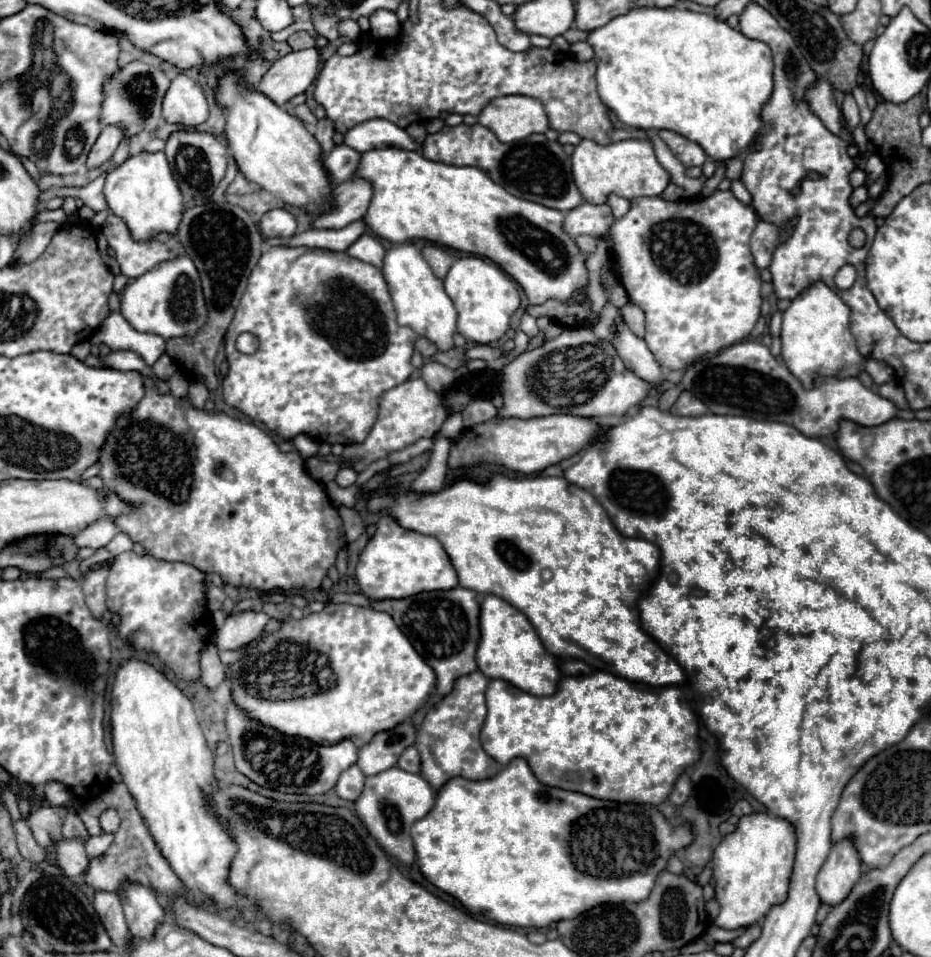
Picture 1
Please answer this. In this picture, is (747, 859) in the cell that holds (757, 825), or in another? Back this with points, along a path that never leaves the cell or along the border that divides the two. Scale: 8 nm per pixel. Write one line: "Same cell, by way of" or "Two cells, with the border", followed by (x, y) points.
Same cell, by way of (755, 842)

